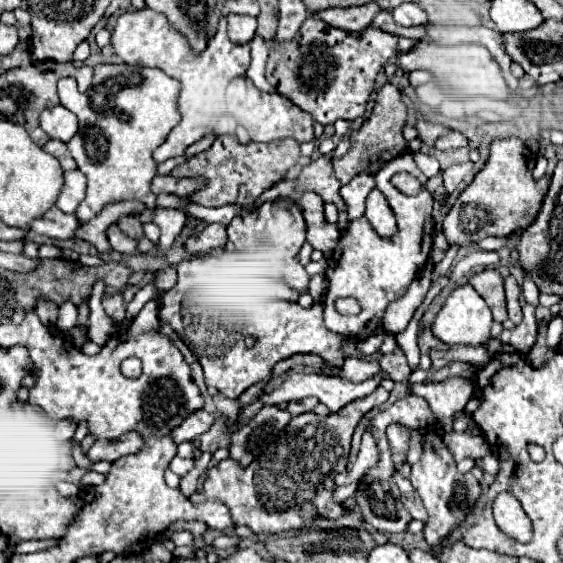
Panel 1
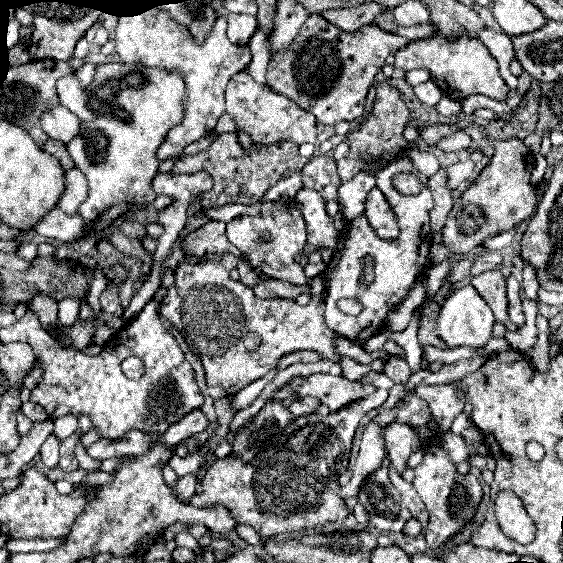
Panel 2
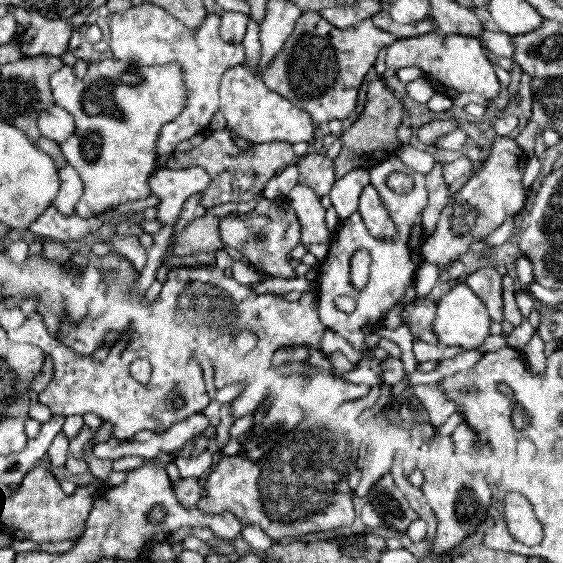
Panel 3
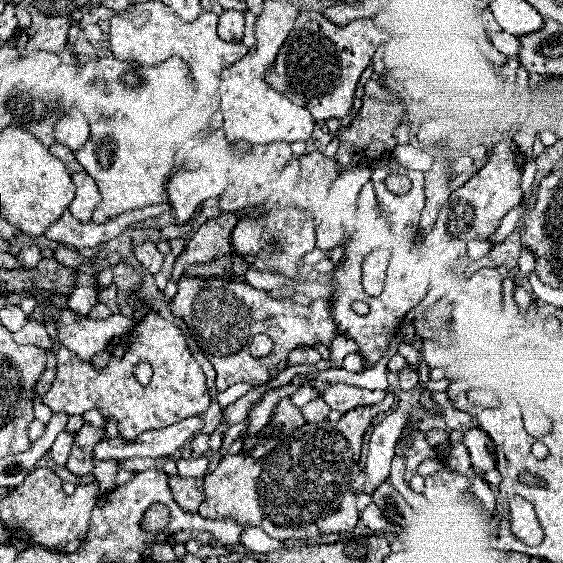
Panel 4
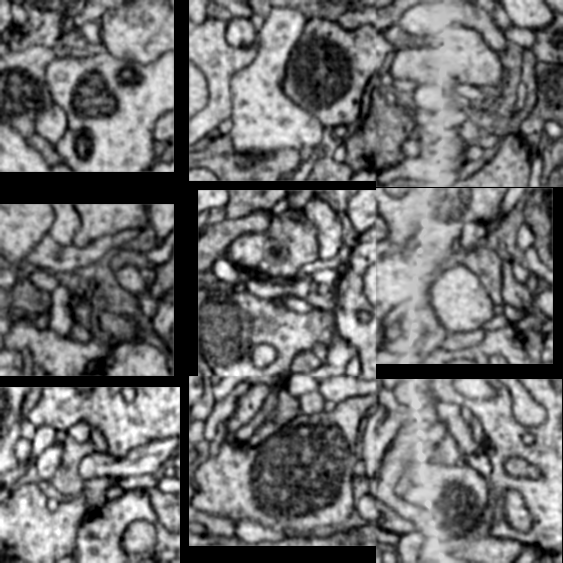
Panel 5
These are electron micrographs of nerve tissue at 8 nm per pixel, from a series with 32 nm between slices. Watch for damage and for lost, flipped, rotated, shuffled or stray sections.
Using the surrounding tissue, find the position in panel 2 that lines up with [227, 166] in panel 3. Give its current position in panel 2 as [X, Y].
[233, 168]

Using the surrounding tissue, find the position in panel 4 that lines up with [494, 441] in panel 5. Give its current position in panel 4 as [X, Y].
[504, 452]

